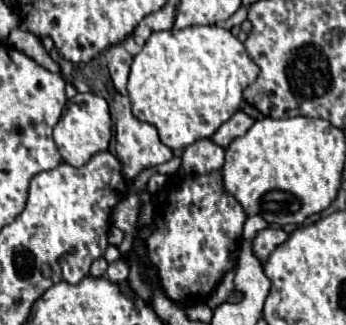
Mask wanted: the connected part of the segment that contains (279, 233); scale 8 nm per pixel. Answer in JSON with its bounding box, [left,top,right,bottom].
[253,229,289,261]

